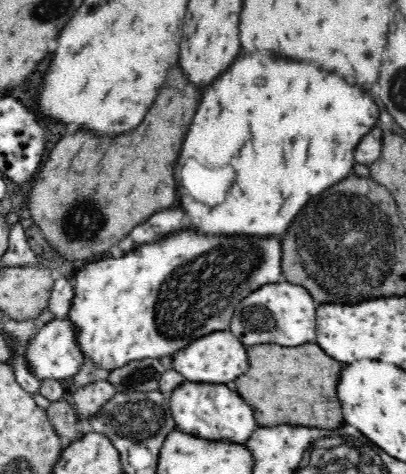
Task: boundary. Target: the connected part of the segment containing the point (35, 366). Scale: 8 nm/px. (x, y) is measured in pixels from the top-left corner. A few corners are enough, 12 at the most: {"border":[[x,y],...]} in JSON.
{"border":[[68,318],[41,324],[24,351],[37,379],[63,381],[86,360]]}

